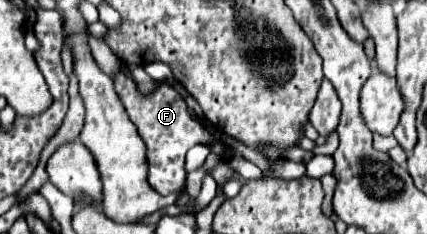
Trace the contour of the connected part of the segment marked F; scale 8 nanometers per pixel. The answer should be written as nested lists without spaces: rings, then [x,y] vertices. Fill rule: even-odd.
[[[116,71],[114,73],[114,87],[116,87],[116,93],[118,93],[124,109],[128,111],[130,121],[136,125],[136,129],[138,129],[144,145],[146,145],[148,183],[154,191],[158,191],[162,195],[170,195],[184,185],[184,179],[186,179],[184,157],[192,145],[209,145],[211,151],[220,158],[226,154],[227,145],[222,140],[214,139],[205,126],[198,122],[193,114],[188,111],[188,105],[182,99],[182,95],[172,85],[158,81],[158,85],[154,87],[152,93],[142,95],[138,91],[138,83],[128,73]]]

